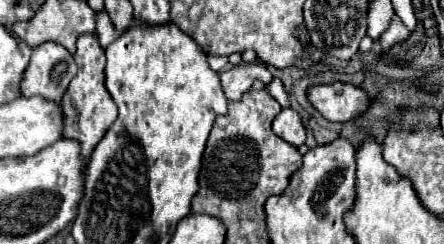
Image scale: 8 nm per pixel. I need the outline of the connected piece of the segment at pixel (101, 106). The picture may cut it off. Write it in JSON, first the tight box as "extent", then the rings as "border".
{"extent":[61,35,117,163],"border":[[[81,35],[77,39],[77,51],[73,57],[79,65],[79,71],[77,71],[75,79],[69,83],[65,97],[61,99],[61,109],[65,115],[65,127],[61,133],[63,133],[63,137],[75,139],[81,143],[81,159],[85,163],[85,159],[89,159],[95,145],[103,139],[105,131],[115,123],[117,107],[105,89],[105,75],[103,75],[105,51],[101,49],[97,35]]]}

